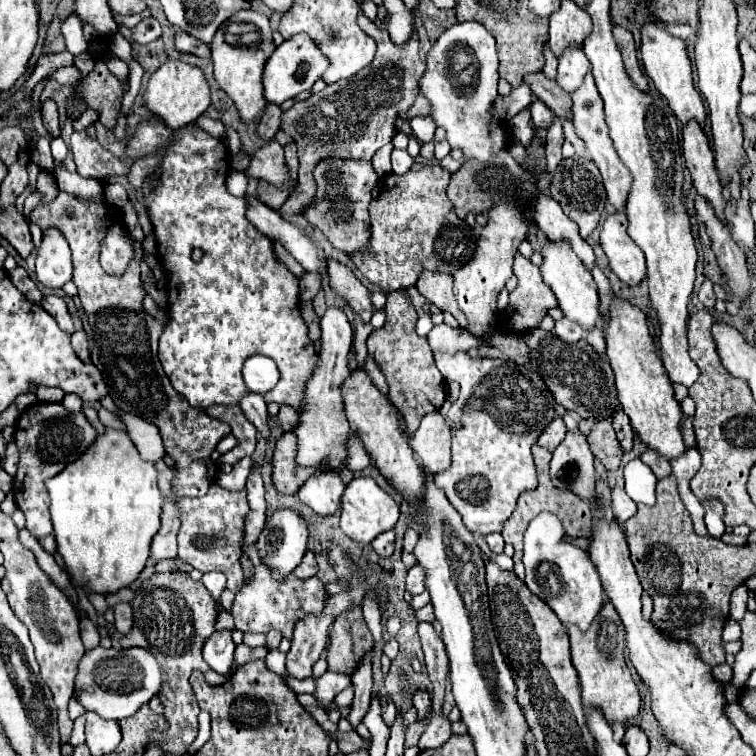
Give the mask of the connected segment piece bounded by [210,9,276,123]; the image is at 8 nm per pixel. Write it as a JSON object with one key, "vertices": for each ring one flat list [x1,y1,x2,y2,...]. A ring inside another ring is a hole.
{"vertices":[[252,9,248,11,238,11,234,13,214,35,212,43,210,43,210,51,212,51,212,61,214,61,214,79,218,81,218,85,228,93,228,97,234,101,234,105,238,107,240,117,250,123,252,119,258,119,260,113,266,107,266,99,262,95,262,71,264,71,264,63,266,59,274,53,274,43,272,43,272,31,270,31,270,23,266,15,260,15],[232,23,240,23,244,25,244,35,240,31,240,45,230,45,224,41,226,35,226,27]]}

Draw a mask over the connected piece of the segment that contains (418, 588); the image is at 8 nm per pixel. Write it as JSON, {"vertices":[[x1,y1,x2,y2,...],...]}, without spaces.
{"vertices":[[414,565,408,575,406,575,406,591,410,591,412,595,418,595,424,591,424,575,422,575,422,567]]}

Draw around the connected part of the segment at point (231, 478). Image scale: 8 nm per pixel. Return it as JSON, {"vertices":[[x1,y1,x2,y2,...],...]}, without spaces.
{"vertices":[[244,457,232,467,230,473,220,471,216,477,216,483,228,491,242,491,246,487,246,477,248,477,250,469,252,469,252,461,250,461,250,457]]}

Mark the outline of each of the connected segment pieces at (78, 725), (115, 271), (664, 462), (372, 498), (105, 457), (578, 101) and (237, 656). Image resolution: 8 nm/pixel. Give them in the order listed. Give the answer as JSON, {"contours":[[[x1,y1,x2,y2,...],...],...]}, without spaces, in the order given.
{"contours":[[[84,715,78,717,73,722,72,737,70,737,70,745,80,745,85,743,85,722,86,718]],[[112,227,102,243,100,253,100,265,110,275,122,275,126,271,128,261,134,257,130,241,124,237,124,231,120,227]],[[646,451,640,455,640,459,654,471,658,479,664,479,670,475,670,463,666,457,662,457,658,451]],[[354,477,342,495,340,529,354,541,372,543,382,531,392,529,396,525,398,515,400,515,400,509,396,501,386,491,382,491,372,477]],[[108,427,86,455,46,481,58,553,74,583,86,593,116,593,146,567,164,501,156,477,154,463,138,455,128,433]],[[586,73,586,79,582,83,582,87,578,91,572,93,572,121,574,121,574,129,578,133,578,137,586,143,586,149,592,157,592,161,596,163,596,167,600,169,602,177,604,177,604,187,606,187,606,193,608,193,608,203,616,207,616,211,622,211,624,209,624,203,628,199,628,193,630,193,630,187,632,187,632,175,630,171,624,167,624,163,620,161,614,145,612,145,612,139,608,135,608,127,606,127,606,121,604,121,604,107,602,107,602,99,598,95,598,89,596,89,596,83,594,83,594,77,590,73]],[[244,643,242,645,236,645,236,653,234,653,233,662,236,665,236,669,248,661,256,661,256,659,264,659,268,653,266,647,246,647]]]}

